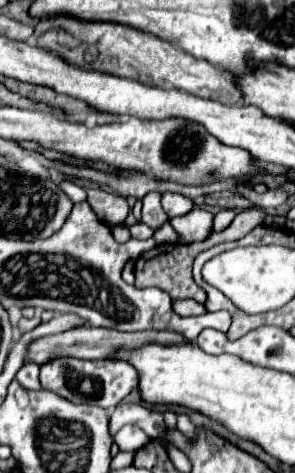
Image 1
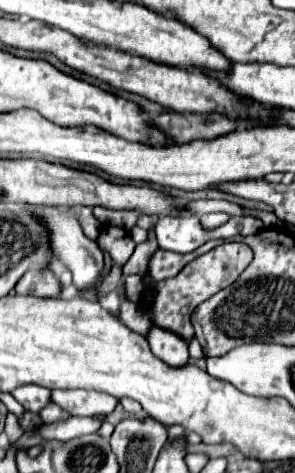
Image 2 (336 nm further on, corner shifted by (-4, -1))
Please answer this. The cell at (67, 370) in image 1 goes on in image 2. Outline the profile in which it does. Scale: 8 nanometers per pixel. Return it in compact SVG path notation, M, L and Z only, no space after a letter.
M53 390L51 402L61 406L71 416L95 416L95 414L111 414L119 400L99 392Z

